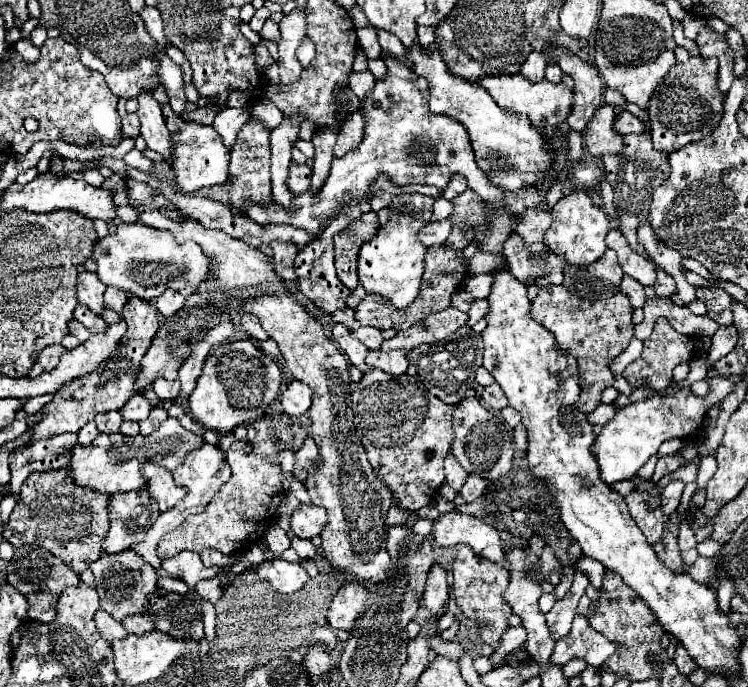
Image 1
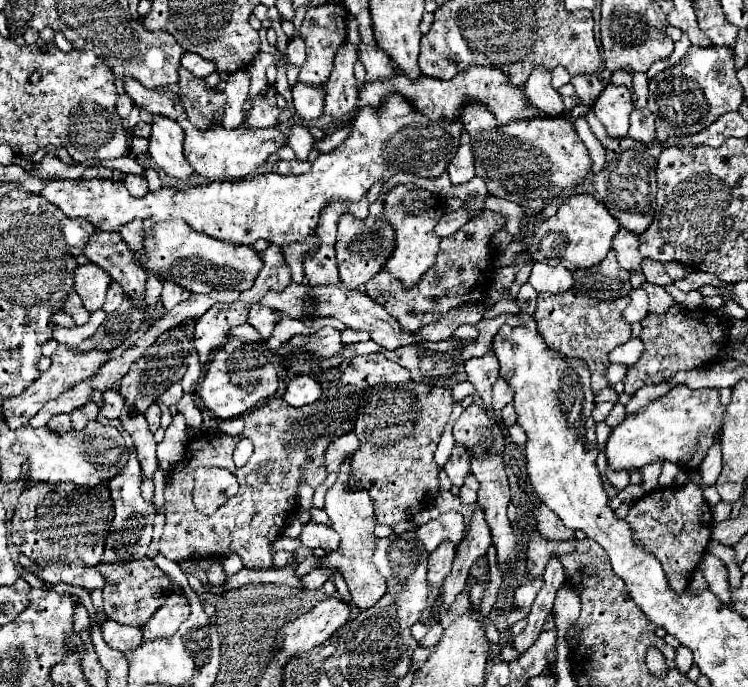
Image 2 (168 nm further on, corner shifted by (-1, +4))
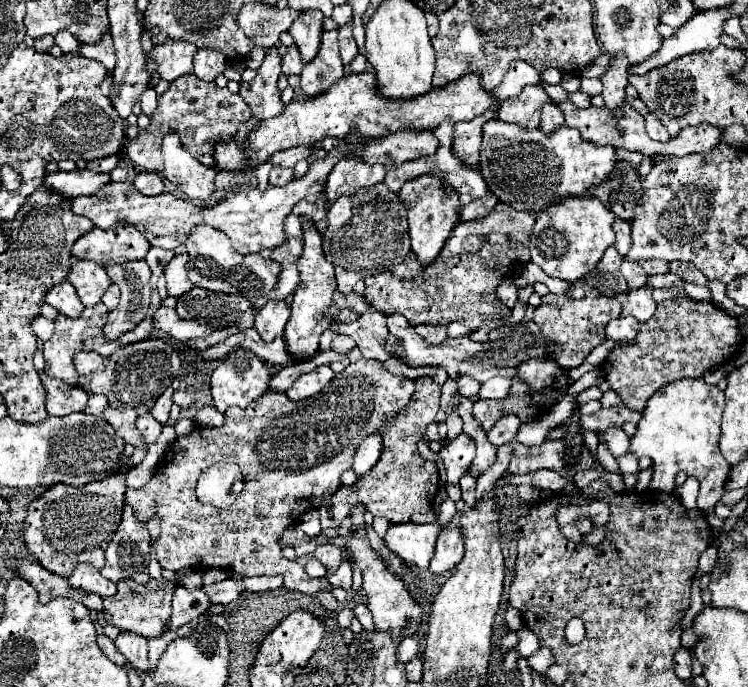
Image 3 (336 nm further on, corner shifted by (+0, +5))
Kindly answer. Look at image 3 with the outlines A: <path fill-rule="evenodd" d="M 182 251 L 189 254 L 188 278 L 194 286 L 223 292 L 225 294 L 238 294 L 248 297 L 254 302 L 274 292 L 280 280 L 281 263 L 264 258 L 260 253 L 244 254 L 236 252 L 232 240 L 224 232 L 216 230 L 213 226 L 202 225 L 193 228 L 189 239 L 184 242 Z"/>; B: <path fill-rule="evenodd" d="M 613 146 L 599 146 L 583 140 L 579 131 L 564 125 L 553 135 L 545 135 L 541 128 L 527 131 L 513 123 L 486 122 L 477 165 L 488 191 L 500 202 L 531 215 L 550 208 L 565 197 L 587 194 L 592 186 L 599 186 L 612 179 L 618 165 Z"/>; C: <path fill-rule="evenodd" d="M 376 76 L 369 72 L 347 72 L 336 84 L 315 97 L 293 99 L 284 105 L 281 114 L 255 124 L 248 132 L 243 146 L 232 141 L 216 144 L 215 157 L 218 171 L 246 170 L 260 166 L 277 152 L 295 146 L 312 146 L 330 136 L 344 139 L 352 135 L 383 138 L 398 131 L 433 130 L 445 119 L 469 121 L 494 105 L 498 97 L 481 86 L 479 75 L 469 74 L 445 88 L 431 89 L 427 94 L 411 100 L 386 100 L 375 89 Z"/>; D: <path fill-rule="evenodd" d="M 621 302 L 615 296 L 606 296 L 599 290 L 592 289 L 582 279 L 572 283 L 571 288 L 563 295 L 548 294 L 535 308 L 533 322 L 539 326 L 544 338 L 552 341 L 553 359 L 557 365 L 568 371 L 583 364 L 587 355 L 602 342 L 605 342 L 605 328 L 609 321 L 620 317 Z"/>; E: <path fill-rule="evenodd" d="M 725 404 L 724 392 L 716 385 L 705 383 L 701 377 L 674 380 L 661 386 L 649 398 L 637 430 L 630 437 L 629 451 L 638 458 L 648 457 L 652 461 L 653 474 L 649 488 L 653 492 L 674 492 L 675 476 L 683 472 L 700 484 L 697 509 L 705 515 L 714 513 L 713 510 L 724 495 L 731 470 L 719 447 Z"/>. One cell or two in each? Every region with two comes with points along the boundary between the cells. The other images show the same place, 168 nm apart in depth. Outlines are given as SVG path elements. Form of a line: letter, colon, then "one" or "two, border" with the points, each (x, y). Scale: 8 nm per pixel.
A: one
B: one
C: one
D: one
E: one

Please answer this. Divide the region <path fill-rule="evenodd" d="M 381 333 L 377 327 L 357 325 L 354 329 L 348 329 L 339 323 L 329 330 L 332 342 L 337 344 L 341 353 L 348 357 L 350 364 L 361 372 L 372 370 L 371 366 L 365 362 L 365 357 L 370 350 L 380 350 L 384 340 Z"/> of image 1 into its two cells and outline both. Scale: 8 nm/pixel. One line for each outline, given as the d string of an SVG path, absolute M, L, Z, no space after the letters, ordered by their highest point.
M339 323L333 325L333 328L329 330L329 336L332 338L332 342L337 344L341 353L348 357L350 364L353 364L361 372L372 370L371 366L365 362L365 357L370 350L353 337L350 329L345 325Z
M357 325L356 328L350 329L350 333L369 350L380 350L383 344L382 332L377 327Z

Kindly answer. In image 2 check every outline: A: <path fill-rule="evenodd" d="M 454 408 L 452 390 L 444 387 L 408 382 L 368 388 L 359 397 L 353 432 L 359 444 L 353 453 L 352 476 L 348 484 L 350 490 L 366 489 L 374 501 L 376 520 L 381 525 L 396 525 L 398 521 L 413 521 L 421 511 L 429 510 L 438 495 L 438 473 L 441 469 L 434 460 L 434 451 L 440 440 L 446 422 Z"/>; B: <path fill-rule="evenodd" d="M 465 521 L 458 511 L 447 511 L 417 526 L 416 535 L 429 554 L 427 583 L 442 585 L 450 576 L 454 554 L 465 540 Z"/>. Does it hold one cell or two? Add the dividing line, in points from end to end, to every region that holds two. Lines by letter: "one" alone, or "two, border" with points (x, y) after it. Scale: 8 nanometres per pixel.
A: one
B: two, border (457, 547), (449, 540), (444, 540), (429, 554)

